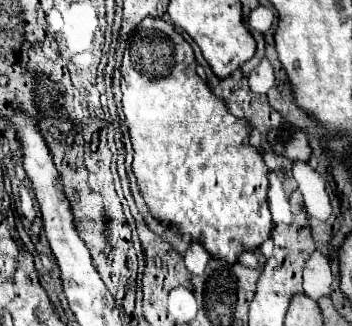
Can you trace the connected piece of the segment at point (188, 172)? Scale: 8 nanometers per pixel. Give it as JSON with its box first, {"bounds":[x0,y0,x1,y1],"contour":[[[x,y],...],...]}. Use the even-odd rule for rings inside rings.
{"bounds":[120,17,270,263],"contour":[[[146,17],[139,28],[142,29],[142,42],[138,34],[131,36],[123,54],[120,71],[122,105],[126,105],[126,109],[123,107],[125,124],[142,125],[142,121],[150,121],[150,105],[154,105],[156,113],[156,133],[130,133],[134,145],[132,169],[140,193],[152,217],[174,225],[178,233],[188,235],[192,241],[200,243],[212,257],[226,263],[236,263],[240,253],[258,249],[270,237],[270,211],[266,203],[268,169],[264,159],[248,143],[248,121],[234,117],[228,111],[226,103],[208,91],[206,83],[198,77],[194,51],[188,41],[174,29],[174,25],[159,17]],[[140,46],[142,56],[134,52]]]}

